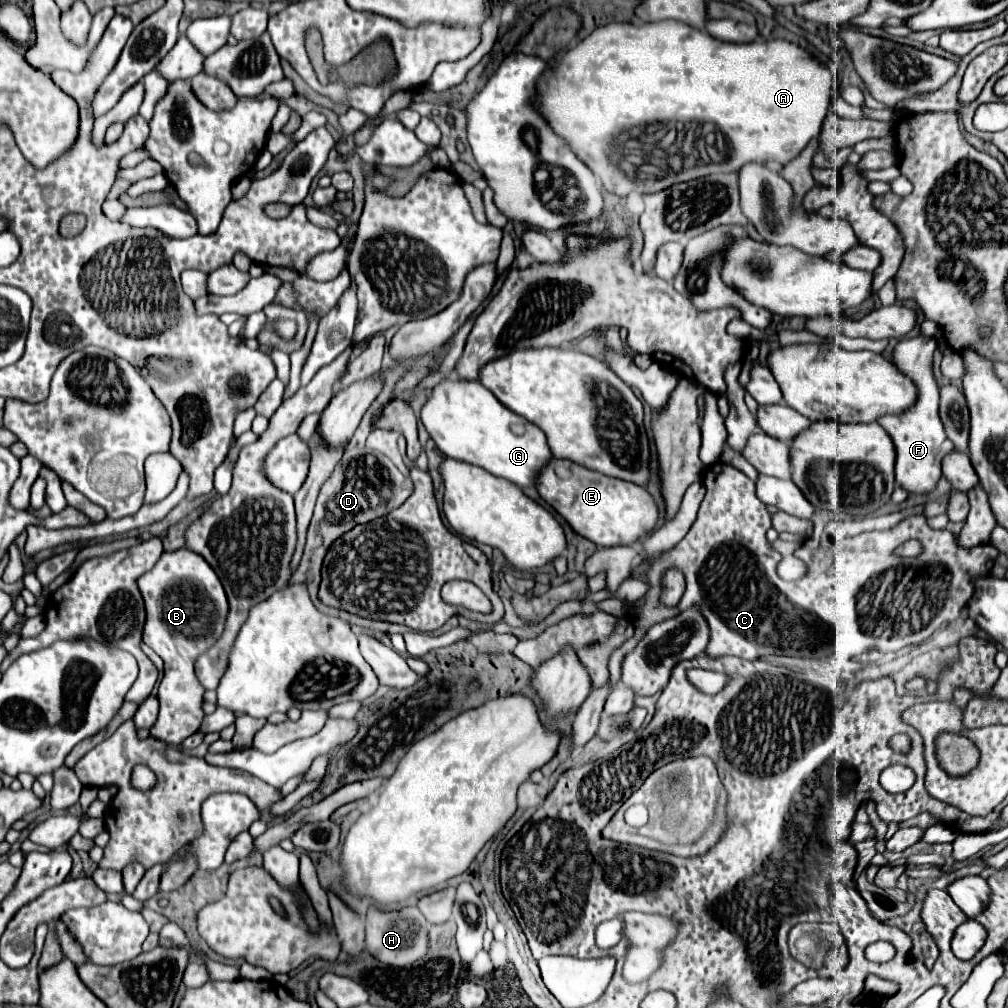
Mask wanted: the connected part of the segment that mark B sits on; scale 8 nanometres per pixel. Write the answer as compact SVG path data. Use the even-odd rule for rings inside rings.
M178 548L160 556L156 566L136 580L144 604L146 624L142 640L164 660L164 676L158 686L160 714L150 728L150 736L166 744L180 746L188 736L198 732L204 718L204 688L196 680L194 662L210 650L224 632L228 616L228 600L220 578L210 564L188 548Z

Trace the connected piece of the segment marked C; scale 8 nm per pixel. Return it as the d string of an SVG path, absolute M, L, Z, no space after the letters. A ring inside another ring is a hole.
M718 462L706 468L704 486L706 496L698 508L698 516L690 532L676 548L664 552L662 560L650 568L646 582L652 588L645 594L642 614L634 620L634 624L642 624L648 630L652 624L672 618L688 606L696 606L710 626L710 644L706 648L710 656L732 654L744 660L754 660L768 654L824 658L834 652L836 636L842 632L848 642L852 640L852 656L862 654L872 646L878 650L896 652L910 644L922 644L926 638L932 636L936 628L958 618L968 598L972 598L972 578L990 572L998 556L998 550L992 544L960 548L952 532L932 530L926 524L924 516L912 516L886 532L866 532L850 538L840 548L816 548L814 542L812 546L804 544L794 552L794 556L806 564L806 574L800 580L786 582L776 574L776 566L782 556L774 552L766 540L766 530L772 524L770 512L756 498L754 482L734 466ZM912 538L920 540L924 546L924 552L918 558L898 558L892 554L896 546ZM670 568L678 568L686 580L684 596L674 608L666 608L660 604L662 576Z

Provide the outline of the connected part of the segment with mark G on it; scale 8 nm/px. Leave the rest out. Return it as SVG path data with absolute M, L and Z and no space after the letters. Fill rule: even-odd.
M444 378L434 386L420 410L420 420L444 456L480 466L494 476L502 476L520 488L532 486L540 468L552 458L544 432L510 412L478 380Z

